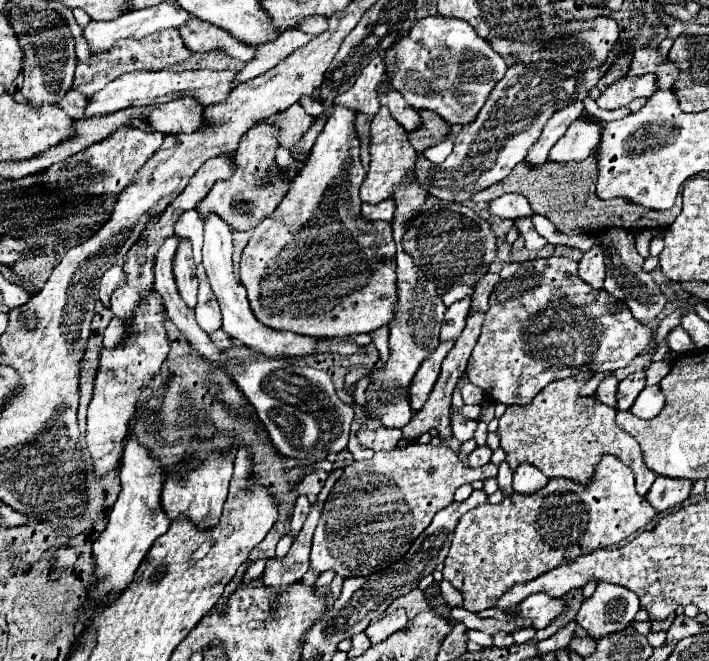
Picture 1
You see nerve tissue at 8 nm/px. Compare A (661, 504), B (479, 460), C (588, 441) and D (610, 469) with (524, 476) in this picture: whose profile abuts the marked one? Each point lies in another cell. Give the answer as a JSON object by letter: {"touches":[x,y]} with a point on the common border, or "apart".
{"A":"apart","B":"apart","C":{"touches":[535,467]},"D":{"touches":[532,493]}}

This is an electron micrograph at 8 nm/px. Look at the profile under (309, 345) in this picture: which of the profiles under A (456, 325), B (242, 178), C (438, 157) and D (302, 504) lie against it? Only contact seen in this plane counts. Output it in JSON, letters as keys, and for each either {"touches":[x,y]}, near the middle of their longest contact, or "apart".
{"A":"apart","B":{"touches":[221,219]},"C":"apart","D":"apart"}

